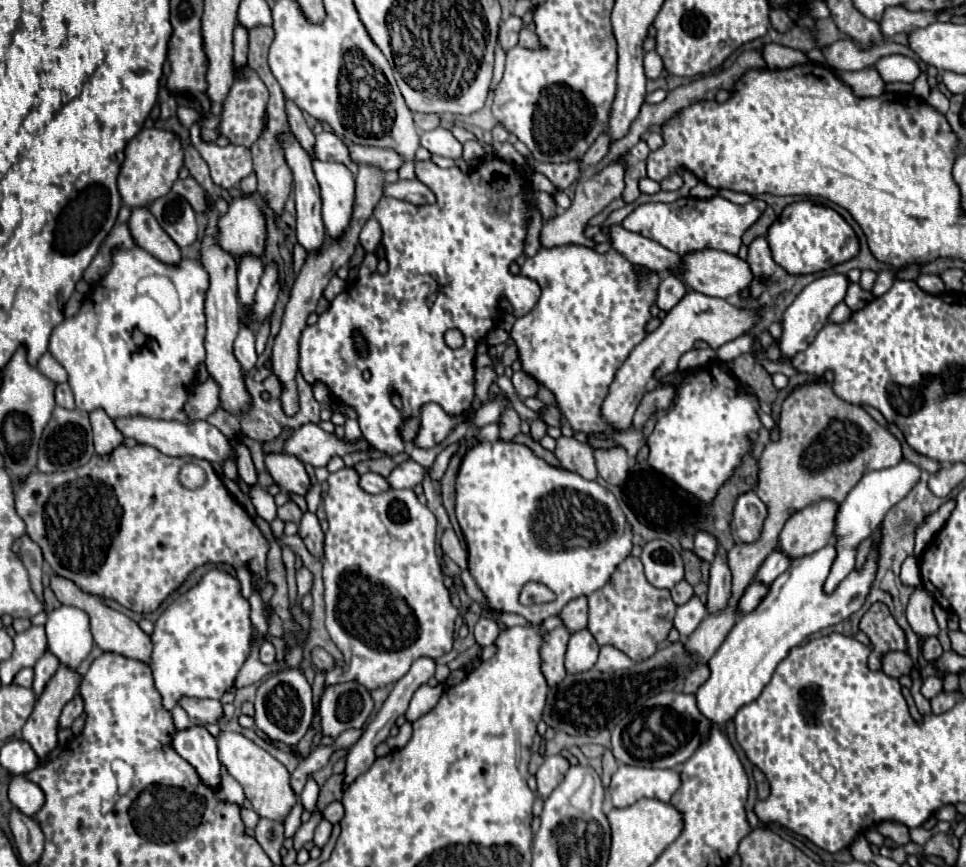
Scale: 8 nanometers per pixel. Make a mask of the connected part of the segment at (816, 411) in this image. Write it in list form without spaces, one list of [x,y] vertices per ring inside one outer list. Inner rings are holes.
[[[815,380],[815,382],[807,382],[799,388],[795,388],[783,402],[783,410],[777,422],[779,428],[779,440],[777,442],[769,442],[761,456],[759,456],[759,484],[757,484],[757,496],[767,504],[769,516],[765,518],[763,524],[763,532],[761,538],[753,544],[735,544],[733,550],[727,554],[727,564],[731,568],[733,574],[733,598],[729,602],[729,606],[723,612],[717,614],[709,614],[699,626],[697,630],[685,638],[683,646],[685,652],[689,652],[689,656],[693,656],[695,664],[705,664],[715,652],[717,648],[723,644],[725,636],[729,634],[729,630],[735,624],[735,604],[739,600],[739,596],[743,594],[743,590],[749,586],[749,582],[753,580],[759,564],[765,560],[765,556],[769,556],[777,544],[777,536],[783,528],[783,524],[787,522],[787,518],[791,516],[793,510],[801,510],[805,506],[817,504],[823,498],[827,500],[835,500],[835,502],[843,502],[845,496],[849,494],[849,490],[861,480],[865,470],[881,470],[881,468],[891,468],[897,466],[903,460],[903,450],[901,450],[901,442],[889,432],[885,430],[879,422],[875,422],[861,406],[849,404],[845,400],[841,400],[835,392],[833,392],[833,384],[825,382],[825,380]]]

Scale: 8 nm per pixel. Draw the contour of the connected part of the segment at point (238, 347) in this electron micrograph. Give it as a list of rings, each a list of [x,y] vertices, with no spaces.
[[[241,328],[239,330],[239,336],[235,340],[235,346],[233,346],[233,352],[235,352],[235,358],[237,362],[241,364],[241,370],[243,374],[247,374],[255,362],[257,362],[257,354],[255,354],[255,334],[251,328]]]

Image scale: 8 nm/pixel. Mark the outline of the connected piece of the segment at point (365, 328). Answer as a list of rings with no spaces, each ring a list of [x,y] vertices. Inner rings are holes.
[[[487,158],[479,162],[473,170],[463,172],[457,166],[439,168],[431,160],[415,162],[417,180],[433,190],[439,196],[439,204],[409,204],[395,198],[381,198],[377,208],[373,210],[375,220],[383,230],[383,248],[389,264],[387,274],[377,273],[378,258],[374,254],[366,254],[359,268],[357,282],[347,292],[341,292],[325,310],[317,324],[307,326],[299,340],[299,370],[307,384],[321,382],[331,394],[347,406],[357,408],[359,426],[363,436],[379,450],[389,456],[403,452],[403,440],[399,436],[399,426],[405,416],[417,416],[419,408],[425,402],[437,402],[449,416],[461,416],[471,408],[473,390],[475,390],[475,348],[477,342],[485,338],[485,334],[493,328],[495,316],[499,310],[499,296],[507,296],[515,306],[515,316],[525,316],[539,298],[535,298],[535,284],[531,288],[531,280],[525,276],[513,276],[509,272],[509,264],[521,256],[525,244],[525,220],[529,220],[529,208],[537,208],[543,220],[549,220],[557,212],[557,204],[551,194],[537,192],[527,186],[525,176],[511,164],[501,158]],[[439,286],[447,286],[446,294],[439,294],[432,309],[427,305],[427,298],[437,292]],[[449,328],[459,328],[465,336],[463,348],[451,350],[443,334]],[[353,330],[361,330],[369,342],[369,356],[359,358],[351,334]],[[363,372],[369,372],[369,380],[365,380]],[[399,394],[403,400],[403,410],[397,410],[391,404],[391,396]]]

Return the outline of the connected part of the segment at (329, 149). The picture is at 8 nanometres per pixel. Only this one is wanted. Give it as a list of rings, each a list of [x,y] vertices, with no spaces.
[[[321,132],[319,136],[315,136],[313,158],[317,158],[317,160],[329,160],[329,162],[341,162],[353,174],[357,172],[357,164],[349,160],[349,150],[347,150],[345,142],[339,136],[335,136],[333,132]]]

